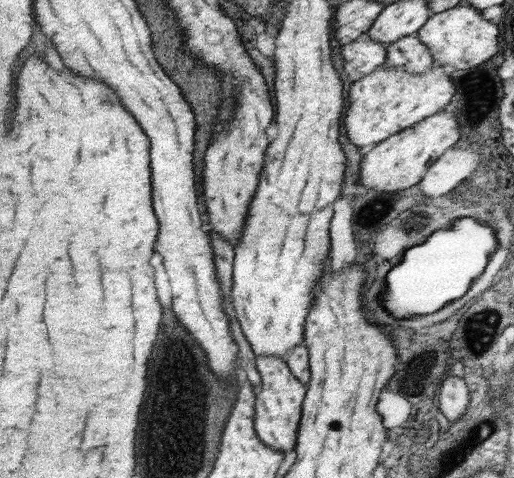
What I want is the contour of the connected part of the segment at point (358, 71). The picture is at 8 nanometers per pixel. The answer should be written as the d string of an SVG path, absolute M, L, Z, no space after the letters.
M367 32L361 34L355 41L341 46L343 71L347 75L345 83L352 85L377 68L381 68L387 60L387 51L388 48L385 48L383 42L373 40Z

